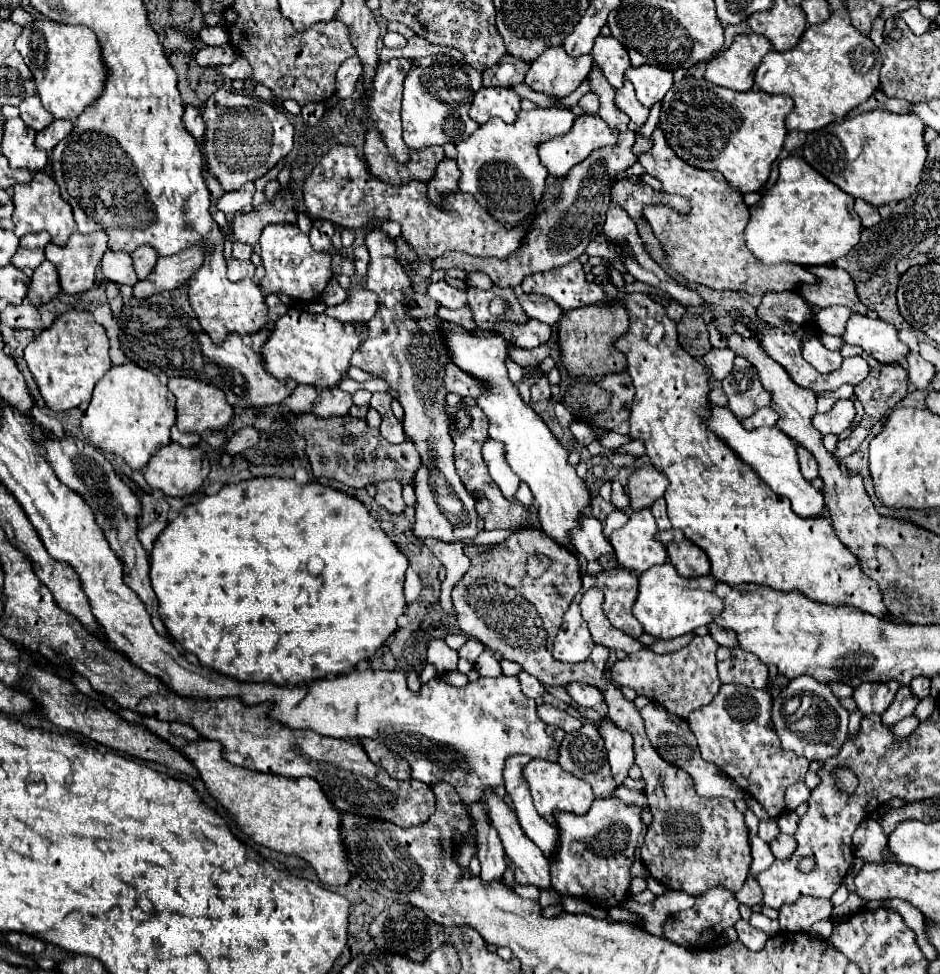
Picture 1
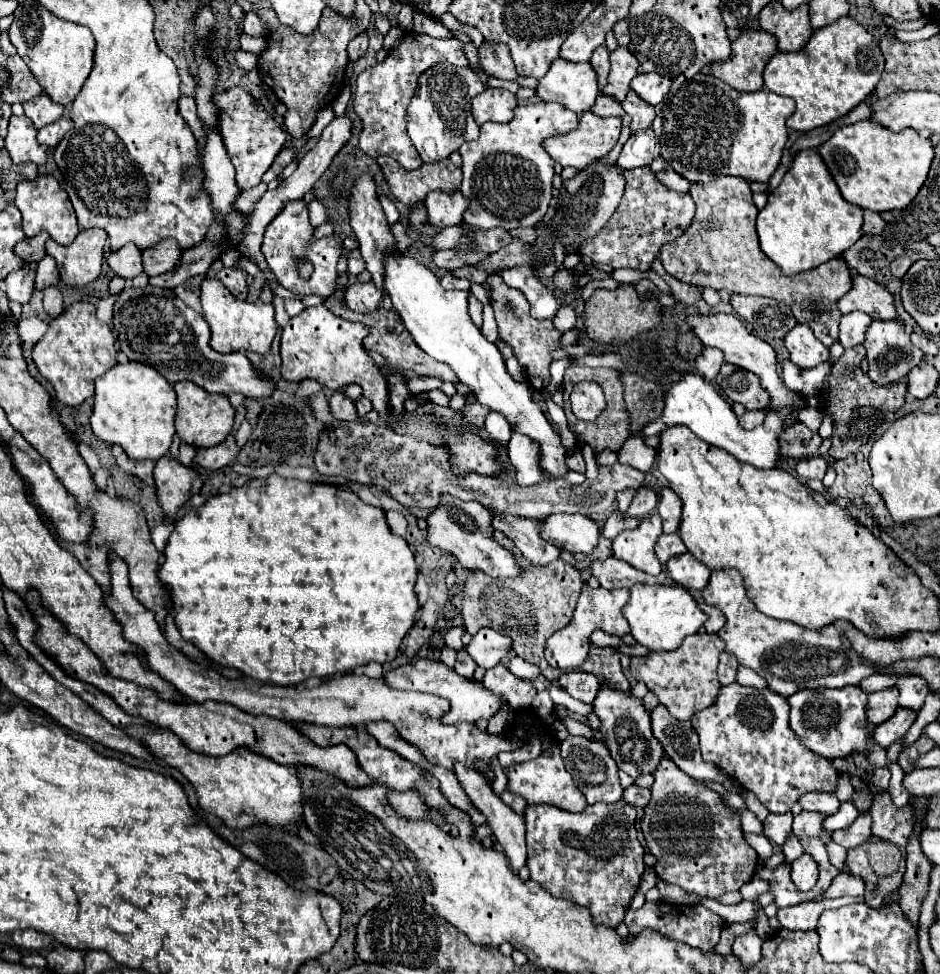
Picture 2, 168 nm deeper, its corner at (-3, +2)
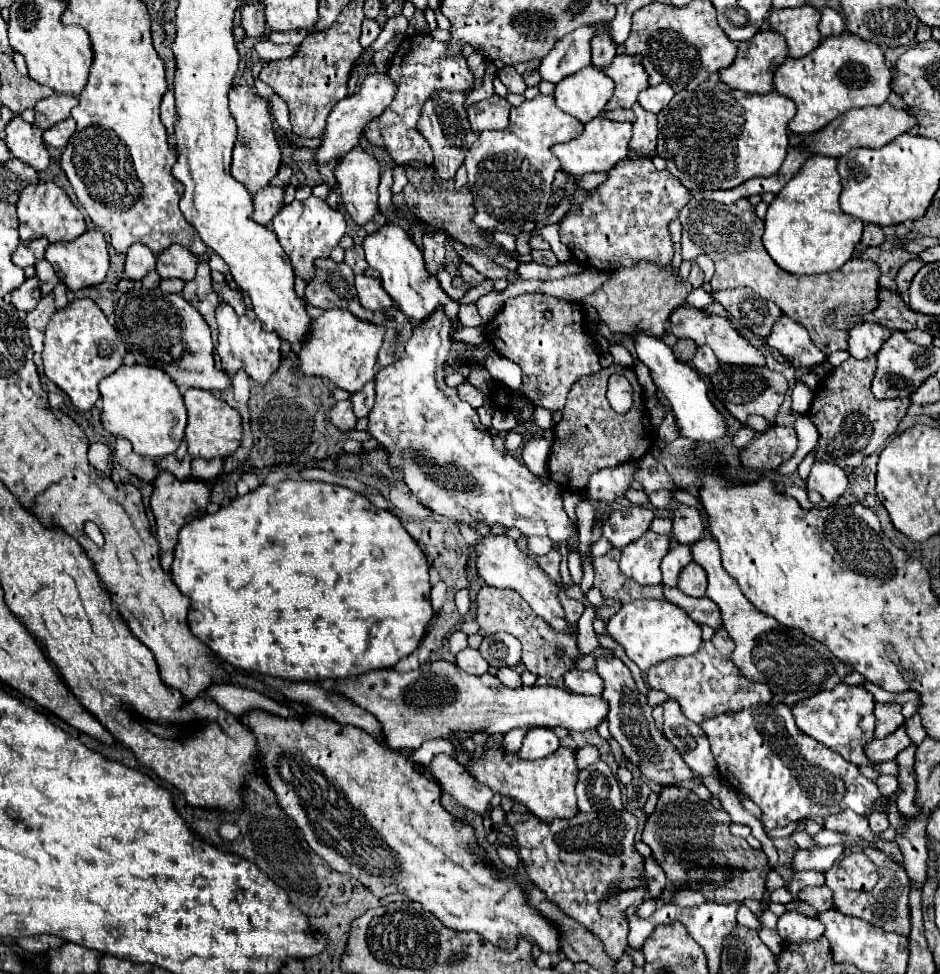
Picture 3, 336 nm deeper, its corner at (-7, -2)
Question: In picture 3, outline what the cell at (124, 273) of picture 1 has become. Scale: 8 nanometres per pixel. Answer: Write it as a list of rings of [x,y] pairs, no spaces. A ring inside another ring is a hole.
[[[136,243],[128,249],[126,255],[126,277],[140,281],[144,275],[148,275],[150,271],[156,269],[156,255],[142,243]]]

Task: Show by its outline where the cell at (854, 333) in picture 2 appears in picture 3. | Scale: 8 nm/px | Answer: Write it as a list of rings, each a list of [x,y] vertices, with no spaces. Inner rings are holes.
[[[862,323],[856,325],[850,331],[850,355],[856,359],[866,359],[870,355],[876,355],[880,351],[880,347],[888,341],[888,337],[892,335],[892,331],[888,331],[886,327],[880,327],[876,323]]]

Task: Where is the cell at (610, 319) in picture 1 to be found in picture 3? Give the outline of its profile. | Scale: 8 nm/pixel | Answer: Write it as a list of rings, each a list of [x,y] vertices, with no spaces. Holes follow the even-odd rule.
[[[638,261],[632,267],[620,267],[620,269],[612,271],[610,279],[604,285],[600,285],[594,293],[586,295],[582,299],[582,303],[598,309],[602,321],[614,333],[620,333],[620,331],[632,333],[634,329],[642,329],[642,331],[648,331],[650,335],[662,337],[670,311],[674,311],[674,307],[678,307],[678,305],[684,305],[686,295],[692,289],[702,287],[702,283],[704,283],[704,273],[700,271],[700,267],[696,263],[692,265],[688,279],[684,281],[678,275],[678,271],[674,271],[670,265],[662,267],[662,265],[656,265],[650,261]]]

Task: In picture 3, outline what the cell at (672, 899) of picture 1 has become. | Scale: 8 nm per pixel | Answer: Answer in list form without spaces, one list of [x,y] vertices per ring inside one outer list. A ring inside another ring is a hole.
[[[740,907],[740,909],[738,909],[736,919],[738,919],[738,923],[740,923],[740,925],[746,925],[746,927],[756,929],[756,931],[760,929],[760,923],[758,923],[756,915],[754,915],[750,909],[746,909],[746,907]]]

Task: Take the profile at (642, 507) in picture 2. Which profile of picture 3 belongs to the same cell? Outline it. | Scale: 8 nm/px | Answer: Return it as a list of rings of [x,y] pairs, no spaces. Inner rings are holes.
[[[632,505],[630,515],[616,515],[616,511],[604,521],[602,525],[602,537],[610,541],[612,547],[624,549],[624,545],[640,539],[654,519],[652,509]]]

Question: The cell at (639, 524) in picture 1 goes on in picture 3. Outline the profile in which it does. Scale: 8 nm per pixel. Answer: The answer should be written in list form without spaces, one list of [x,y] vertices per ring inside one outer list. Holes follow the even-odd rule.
[[[648,531],[638,541],[628,543],[622,549],[620,571],[638,581],[640,585],[658,585],[662,583],[660,561],[668,553],[668,537]]]

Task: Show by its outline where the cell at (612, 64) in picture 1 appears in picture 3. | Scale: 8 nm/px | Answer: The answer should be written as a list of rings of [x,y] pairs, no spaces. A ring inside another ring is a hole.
[[[616,55],[612,65],[602,69],[602,73],[616,83],[614,97],[604,107],[606,113],[618,107],[630,109],[636,103],[638,93],[648,87],[648,75],[636,55]]]

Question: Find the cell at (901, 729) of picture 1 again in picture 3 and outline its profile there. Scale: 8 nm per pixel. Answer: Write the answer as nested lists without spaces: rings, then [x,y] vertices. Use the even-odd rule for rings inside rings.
[[[880,775],[875,781],[882,795],[892,795],[898,788],[898,782],[895,776]]]

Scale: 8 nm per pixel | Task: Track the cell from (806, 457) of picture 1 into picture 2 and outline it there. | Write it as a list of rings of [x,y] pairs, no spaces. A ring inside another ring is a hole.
[[[814,455],[814,457],[804,457],[798,461],[796,465],[796,471],[802,479],[822,479],[824,473],[826,473],[826,459],[820,457],[820,455]]]

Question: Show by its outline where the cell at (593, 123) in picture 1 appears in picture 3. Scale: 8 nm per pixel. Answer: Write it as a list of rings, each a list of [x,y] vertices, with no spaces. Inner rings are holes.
[[[598,115],[590,123],[584,125],[584,133],[568,143],[560,143],[552,147],[552,153],[560,159],[562,169],[572,175],[584,175],[584,173],[606,173],[610,171],[618,161],[622,161],[628,155],[628,141],[632,137],[632,123],[616,123],[606,119],[604,115]]]

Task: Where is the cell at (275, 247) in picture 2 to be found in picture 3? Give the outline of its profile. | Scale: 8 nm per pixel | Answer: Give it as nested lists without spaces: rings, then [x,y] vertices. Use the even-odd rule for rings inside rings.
[[[308,197],[304,201],[292,201],[282,207],[282,211],[274,217],[272,229],[284,247],[286,255],[292,261],[294,271],[304,279],[312,279],[314,275],[314,259],[318,257],[328,257],[330,251],[340,243],[340,239],[346,233],[346,219],[338,209],[332,209],[324,199],[318,197]]]

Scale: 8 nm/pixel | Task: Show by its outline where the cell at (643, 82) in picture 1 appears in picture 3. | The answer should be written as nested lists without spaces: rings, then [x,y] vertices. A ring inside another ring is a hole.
[[[662,83],[662,85],[658,85],[658,87],[648,87],[648,89],[644,89],[644,91],[638,95],[638,103],[640,103],[644,109],[648,109],[650,113],[658,113],[660,109],[664,109],[664,107],[670,103],[672,97],[674,97],[672,87],[668,87],[666,83]]]

